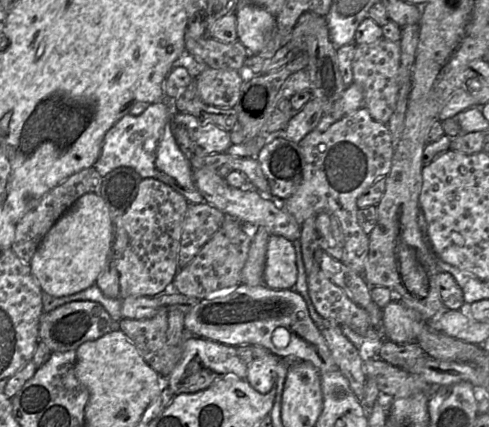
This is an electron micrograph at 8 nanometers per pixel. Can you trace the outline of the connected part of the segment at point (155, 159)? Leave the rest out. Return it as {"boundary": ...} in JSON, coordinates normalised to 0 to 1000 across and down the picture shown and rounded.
{"boundary":[[[331,234],[305,244],[305,248],[286,267],[254,269],[215,314],[204,363],[190,384],[190,391],[198,398],[209,417],[241,391],[270,391],[280,400],[290,419],[317,417],[346,433],[358,447],[374,457],[387,478],[413,475],[417,468],[397,429],[395,391],[391,379],[368,349],[354,314],[354,286],[350,274],[352,258],[354,251],[350,241],[342,234]]]}

